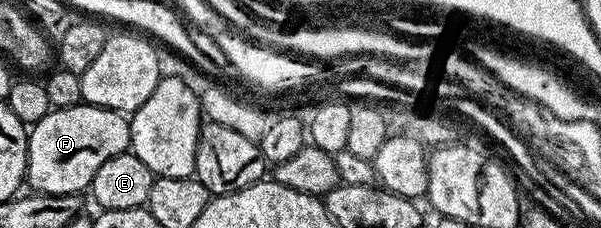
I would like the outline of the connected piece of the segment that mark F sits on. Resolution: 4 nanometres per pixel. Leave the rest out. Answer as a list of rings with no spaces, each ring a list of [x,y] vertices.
[[[78,103],[72,108],[53,108],[28,133],[28,175],[26,184],[33,193],[45,192],[51,196],[80,194],[91,185],[94,174],[102,162],[129,151],[132,130],[129,121],[121,113],[93,104]]]

